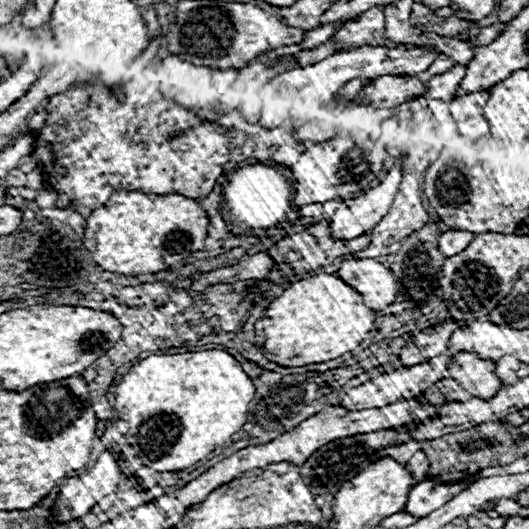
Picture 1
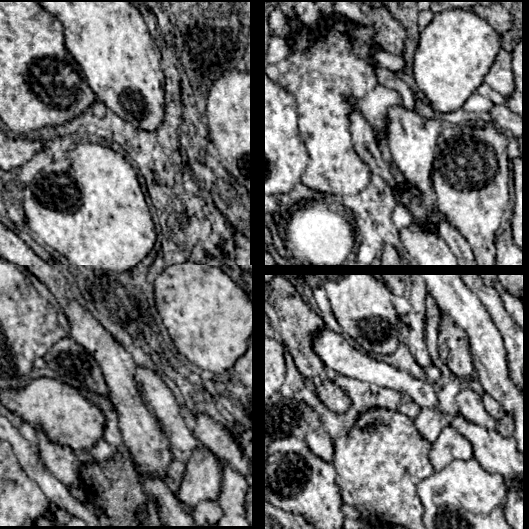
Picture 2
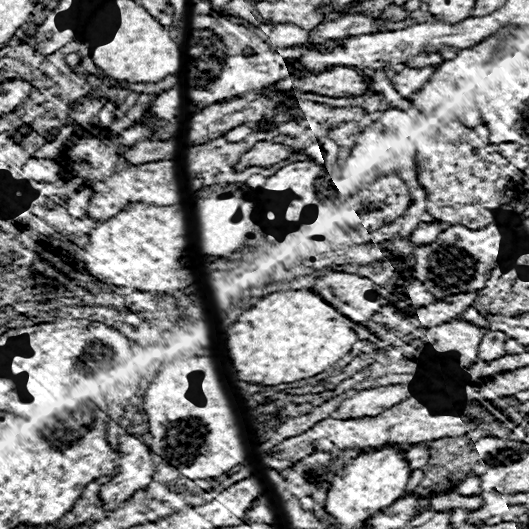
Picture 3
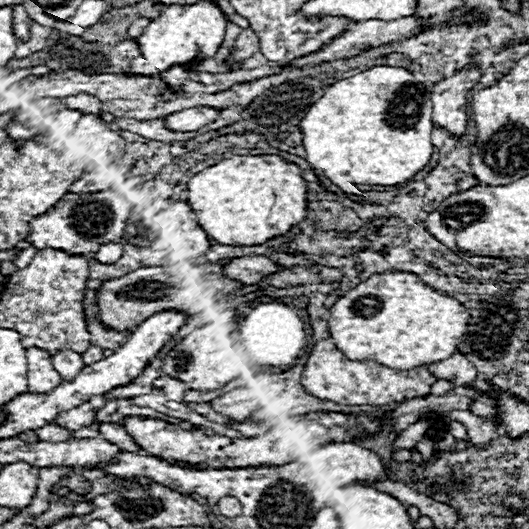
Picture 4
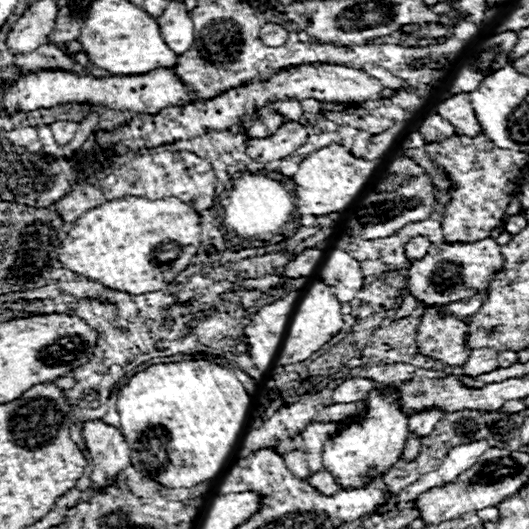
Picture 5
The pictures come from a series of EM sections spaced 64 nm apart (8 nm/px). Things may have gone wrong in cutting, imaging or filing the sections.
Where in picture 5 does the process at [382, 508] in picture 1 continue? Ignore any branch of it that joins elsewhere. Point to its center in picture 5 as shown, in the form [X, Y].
[366, 447]

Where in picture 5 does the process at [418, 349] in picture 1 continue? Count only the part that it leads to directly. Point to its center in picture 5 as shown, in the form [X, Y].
[463, 310]

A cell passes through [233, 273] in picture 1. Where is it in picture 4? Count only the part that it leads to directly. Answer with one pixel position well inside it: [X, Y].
[249, 269]

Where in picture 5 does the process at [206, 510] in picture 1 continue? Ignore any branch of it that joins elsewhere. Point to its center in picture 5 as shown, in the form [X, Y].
[292, 524]

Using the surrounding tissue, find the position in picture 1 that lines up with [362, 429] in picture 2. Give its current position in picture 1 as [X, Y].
[446, 201]

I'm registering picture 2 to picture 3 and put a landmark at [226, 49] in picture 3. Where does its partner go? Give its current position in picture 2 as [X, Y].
[483, 188]

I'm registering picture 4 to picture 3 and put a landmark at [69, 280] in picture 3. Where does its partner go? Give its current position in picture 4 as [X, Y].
[480, 308]

